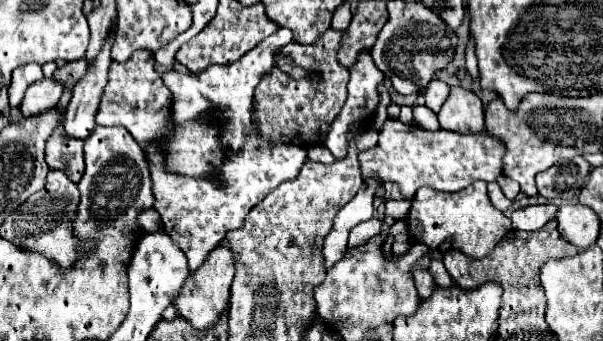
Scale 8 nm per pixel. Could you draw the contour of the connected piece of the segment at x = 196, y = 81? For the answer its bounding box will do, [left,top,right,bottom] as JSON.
[146,29,307,271]

